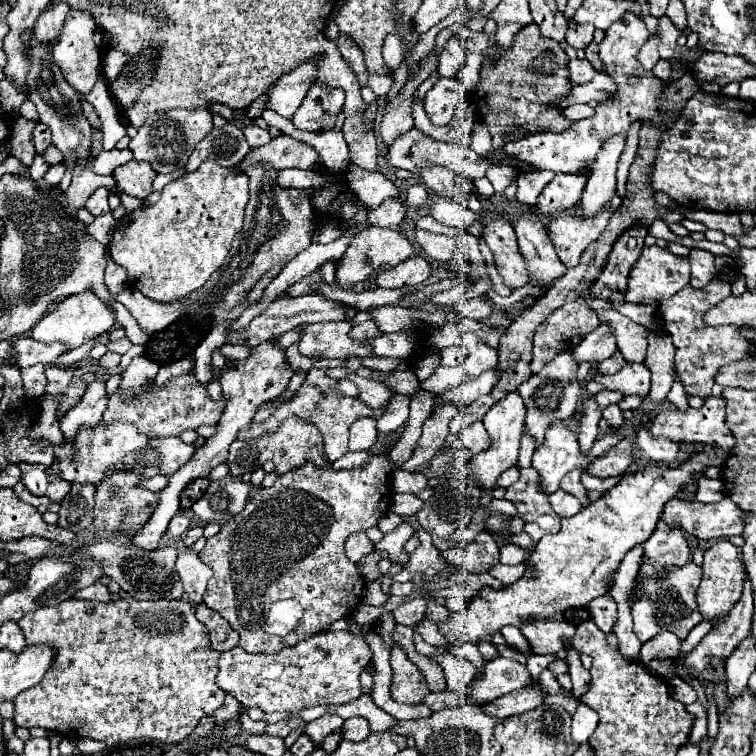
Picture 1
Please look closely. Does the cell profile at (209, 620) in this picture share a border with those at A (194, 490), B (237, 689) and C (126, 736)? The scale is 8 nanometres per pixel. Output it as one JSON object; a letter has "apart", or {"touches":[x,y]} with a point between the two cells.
{"A":"apart","B":{"touches":[229,649]},"C":{"touches":[207,629]}}

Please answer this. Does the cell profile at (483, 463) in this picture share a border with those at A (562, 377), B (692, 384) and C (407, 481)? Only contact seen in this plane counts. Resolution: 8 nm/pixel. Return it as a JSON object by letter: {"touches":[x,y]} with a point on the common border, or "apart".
{"A":{"touches":[525,407]},"B":"apart","C":"apart"}

